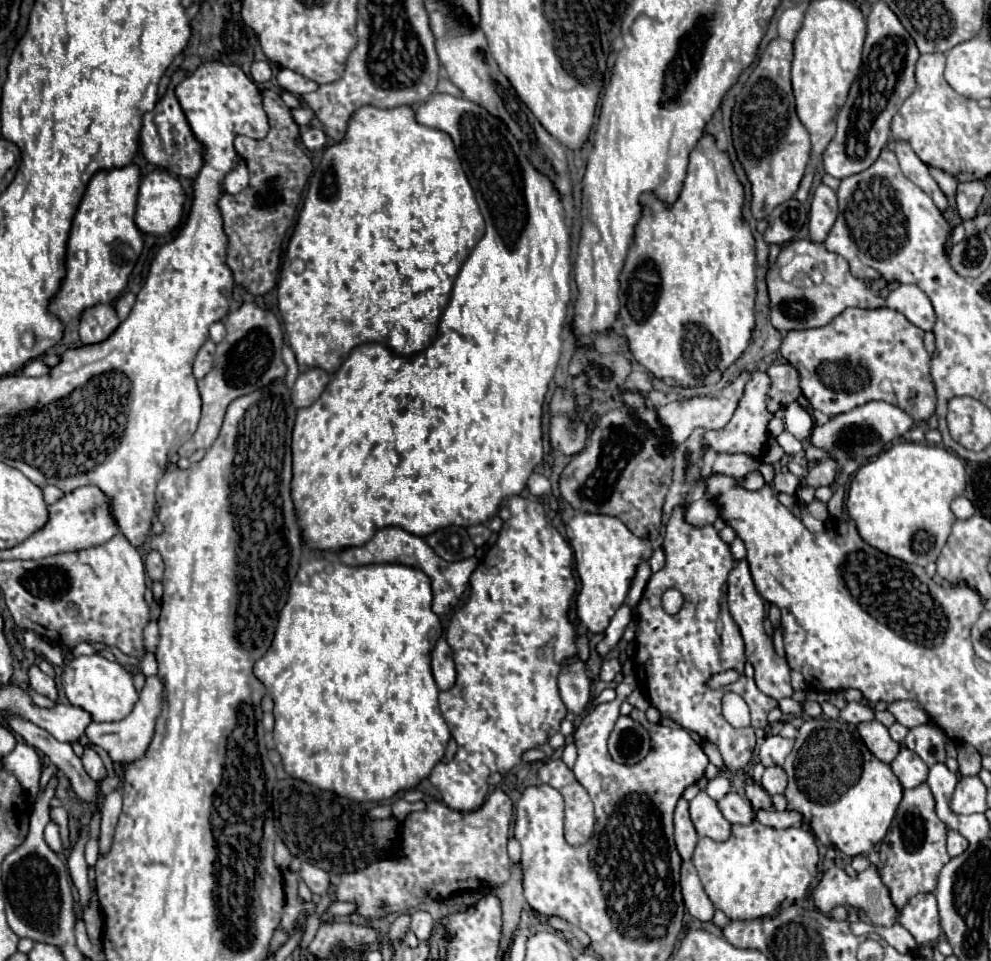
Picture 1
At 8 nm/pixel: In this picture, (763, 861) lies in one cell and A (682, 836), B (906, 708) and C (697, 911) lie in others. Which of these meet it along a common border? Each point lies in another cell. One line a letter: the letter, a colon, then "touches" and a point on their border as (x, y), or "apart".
A: touches (694, 849)
B: apart
C: touches (702, 886)

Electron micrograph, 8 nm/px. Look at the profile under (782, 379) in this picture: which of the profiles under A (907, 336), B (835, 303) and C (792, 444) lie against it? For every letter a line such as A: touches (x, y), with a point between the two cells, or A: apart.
A: touches (797, 371)
B: apart
C: apart

